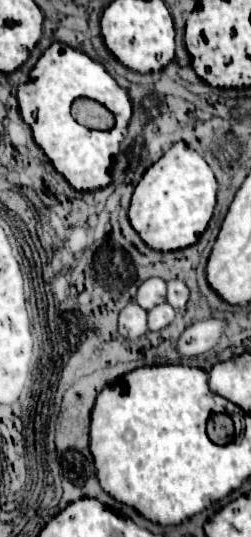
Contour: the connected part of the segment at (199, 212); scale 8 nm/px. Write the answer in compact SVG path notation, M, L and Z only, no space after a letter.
M185 142L173 144L139 180L129 206L129 220L141 240L161 252L181 250L199 240L215 208L217 180L209 164Z

